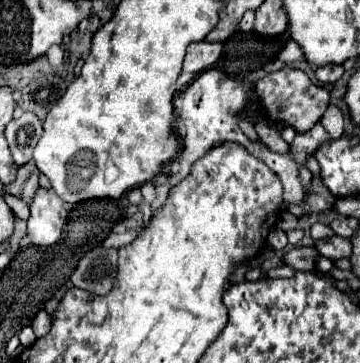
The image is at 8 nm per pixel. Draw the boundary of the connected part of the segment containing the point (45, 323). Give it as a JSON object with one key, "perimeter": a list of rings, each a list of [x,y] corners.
{"perimeter":[[[40,311],[32,321],[32,329],[36,337],[44,337],[50,331],[50,327],[52,327],[52,313],[48,311]]]}

